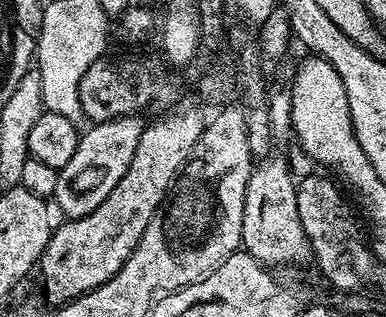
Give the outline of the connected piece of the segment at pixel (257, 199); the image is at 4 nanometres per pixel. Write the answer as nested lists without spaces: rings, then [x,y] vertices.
[[[272,154],[260,158],[254,164],[249,185],[245,189],[245,217],[241,221],[242,250],[252,255],[258,263],[268,269],[279,269],[286,263],[303,263],[312,258],[311,245],[301,227],[301,217],[297,217],[297,183],[291,180],[287,159],[283,155]]]

